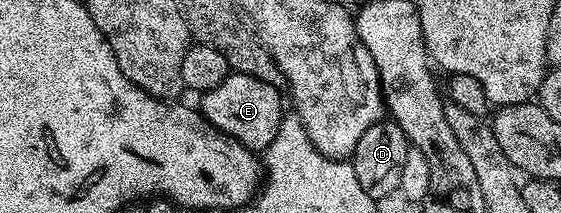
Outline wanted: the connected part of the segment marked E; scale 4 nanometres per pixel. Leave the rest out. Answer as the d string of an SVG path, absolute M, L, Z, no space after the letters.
M231 72L221 82L221 86L213 86L213 90L202 93L197 107L203 117L218 132L224 132L237 142L252 150L266 150L269 142L277 138L277 130L285 115L285 100L279 97L280 89L269 82L261 82L261 78Z

